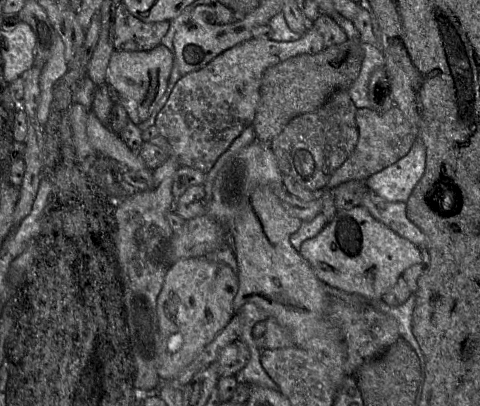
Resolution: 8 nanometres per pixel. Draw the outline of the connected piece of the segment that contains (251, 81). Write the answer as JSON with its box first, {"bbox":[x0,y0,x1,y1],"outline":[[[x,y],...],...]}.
{"bbox":[155,25,323,174],"outline":[[[310,25],[297,41],[251,38],[226,50],[202,69],[180,77],[155,122],[159,135],[171,146],[172,157],[180,166],[208,174],[233,141],[253,124],[265,70],[291,57],[317,54],[323,49],[322,35]]]}

